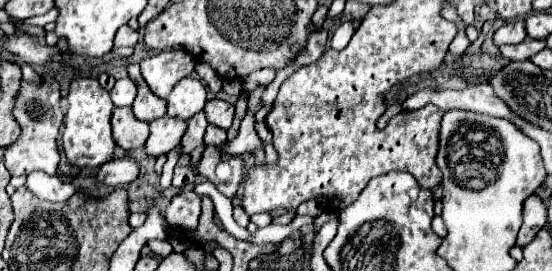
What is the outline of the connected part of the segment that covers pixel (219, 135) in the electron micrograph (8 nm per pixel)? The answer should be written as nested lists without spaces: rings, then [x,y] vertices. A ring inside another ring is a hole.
[[[208,126],[206,128],[206,136],[204,136],[204,142],[208,144],[208,146],[220,146],[220,144],[224,144],[226,142],[226,130],[220,130],[218,126]]]

